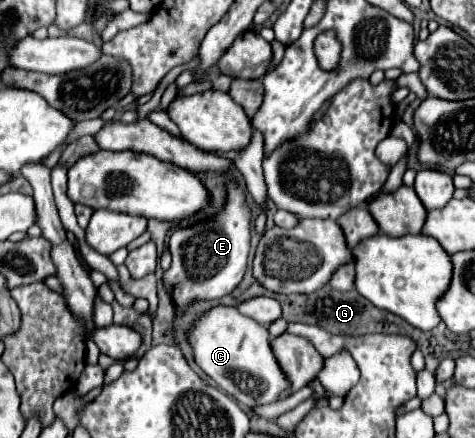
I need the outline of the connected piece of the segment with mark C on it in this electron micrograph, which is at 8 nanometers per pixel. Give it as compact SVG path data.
M213 306L195 318L193 326L187 330L187 342L197 366L213 378L221 390L231 394L239 404L243 402L243 406L275 402L289 386L271 352L269 340L271 336L267 328L247 316L241 316L235 306Z

